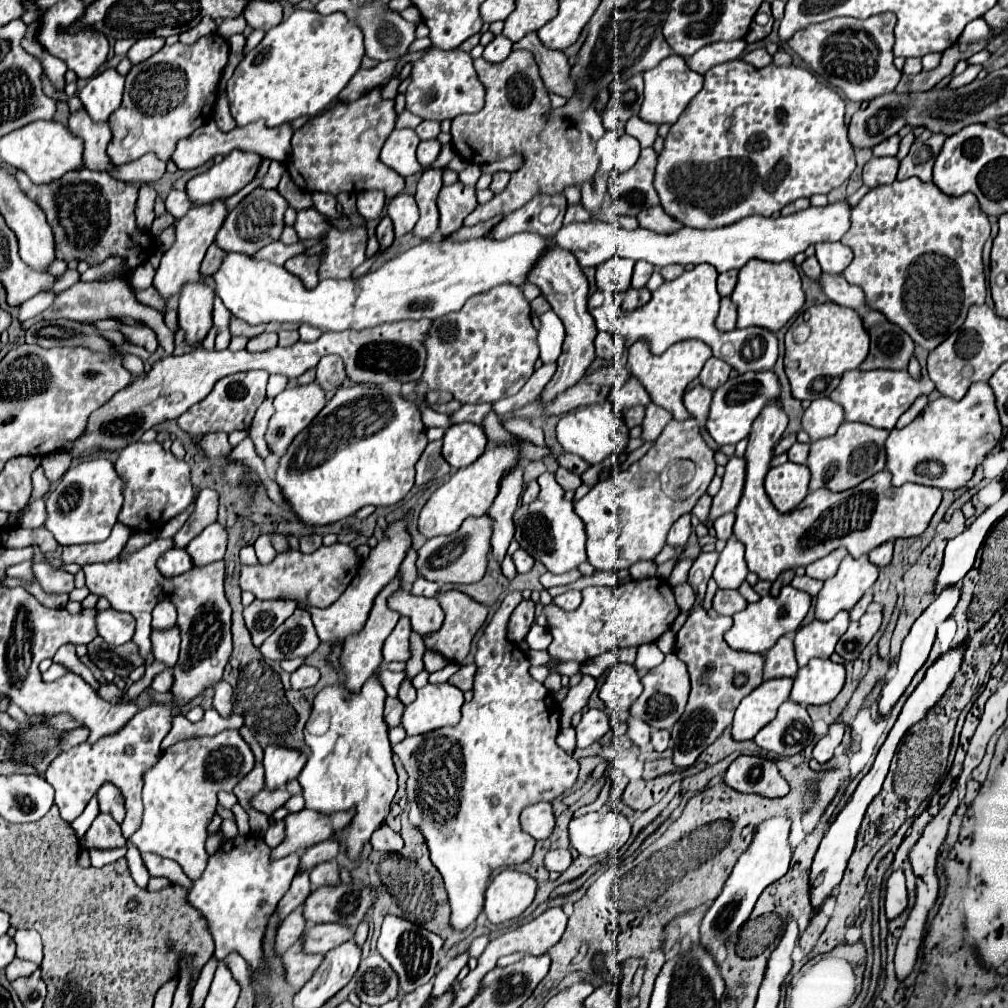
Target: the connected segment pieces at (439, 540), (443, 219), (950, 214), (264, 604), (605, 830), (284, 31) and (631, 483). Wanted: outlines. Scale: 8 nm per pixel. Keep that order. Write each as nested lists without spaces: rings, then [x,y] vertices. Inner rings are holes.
[[[489,516],[469,518],[461,528],[447,536],[437,536],[427,540],[417,550],[417,572],[425,580],[437,584],[473,584],[479,582],[487,570],[487,552],[489,552],[491,524]]]
[[[455,182],[451,186],[443,186],[437,198],[439,208],[439,234],[443,238],[457,232],[463,220],[477,208],[477,196],[473,186],[465,186]]]
[[[917,178],[895,180],[889,186],[869,190],[863,200],[851,210],[851,228],[841,238],[855,254],[853,262],[845,268],[843,276],[849,284],[859,286],[865,294],[865,304],[879,310],[891,324],[897,324],[913,342],[925,350],[937,348],[949,334],[961,328],[967,310],[973,304],[983,304],[987,294],[983,274],[983,244],[989,238],[991,226],[987,214],[981,212],[973,194],[945,196],[937,186],[921,184]]]
[[[253,600],[243,610],[253,646],[259,648],[295,612],[295,608],[293,600]]]
[[[601,810],[571,818],[567,832],[569,846],[581,856],[599,856],[613,848],[621,848],[631,836],[631,824],[613,810]]]
[[[295,10],[287,20],[269,30],[265,38],[251,52],[247,52],[247,56],[235,68],[235,74],[227,82],[231,116],[237,126],[247,126],[251,122],[263,120],[267,128],[275,128],[299,116],[317,116],[339,96],[353,74],[361,68],[363,56],[363,32],[359,26],[351,24],[343,12],[321,16],[313,10]]]
[[[687,418],[683,422],[671,420],[641,460],[633,462],[627,470],[613,472],[611,478],[601,480],[587,496],[577,500],[575,512],[585,522],[585,534],[587,534],[587,544],[585,544],[587,562],[595,570],[615,572],[621,568],[629,568],[631,564],[641,560],[653,560],[661,552],[661,546],[665,546],[669,528],[679,516],[689,514],[693,510],[693,506],[705,494],[709,482],[713,480],[717,466],[713,454],[715,452],[703,440],[701,426],[695,418]],[[671,458],[695,458],[697,468],[709,474],[701,484],[699,492],[695,492],[691,498],[683,502],[667,498],[661,492],[659,472],[667,466]]]

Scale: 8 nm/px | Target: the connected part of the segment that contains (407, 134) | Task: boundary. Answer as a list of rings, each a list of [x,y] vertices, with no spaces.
[[[393,130],[387,138],[383,150],[381,150],[381,162],[401,174],[403,178],[424,172],[426,169],[417,164],[415,148],[419,144],[419,138],[415,130]]]

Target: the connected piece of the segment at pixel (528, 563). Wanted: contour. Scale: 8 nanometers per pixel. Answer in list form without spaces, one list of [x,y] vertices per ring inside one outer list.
[[[519,548],[511,558],[513,558],[513,562],[515,562],[515,566],[517,566],[517,572],[519,572],[519,574],[529,572],[529,570],[533,568],[533,562],[535,562],[535,560],[533,560],[533,556],[529,556],[523,548]]]

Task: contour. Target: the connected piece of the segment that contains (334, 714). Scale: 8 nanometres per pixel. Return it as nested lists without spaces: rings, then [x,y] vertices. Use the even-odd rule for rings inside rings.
[[[377,674],[371,676],[359,692],[349,692],[341,680],[337,684],[325,686],[315,696],[313,712],[305,726],[305,742],[309,744],[311,754],[309,754],[305,768],[301,770],[301,774],[297,778],[303,788],[305,804],[311,810],[317,810],[321,814],[333,814],[333,812],[349,810],[349,808],[357,810],[357,816],[353,818],[353,822],[341,834],[333,836],[341,844],[347,846],[347,854],[353,860],[359,858],[361,848],[363,848],[363,844],[369,842],[371,834],[383,826],[385,816],[389,814],[389,804],[397,792],[397,774],[393,768],[393,756],[391,756],[391,746],[389,746],[389,738],[387,738],[387,724],[383,720],[385,698],[387,698],[387,692],[381,686]],[[323,724],[325,724],[326,730],[323,734],[318,734],[318,728],[321,728]]]

